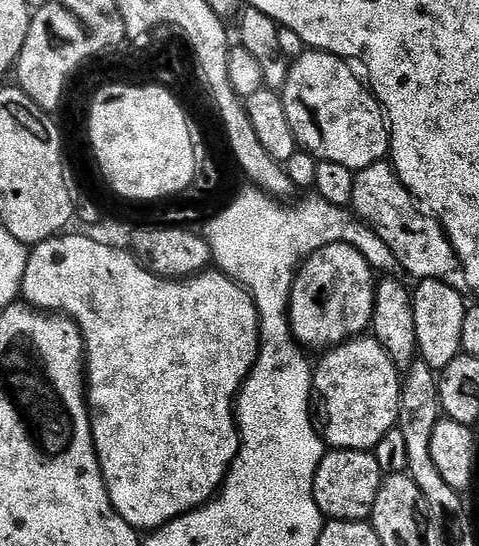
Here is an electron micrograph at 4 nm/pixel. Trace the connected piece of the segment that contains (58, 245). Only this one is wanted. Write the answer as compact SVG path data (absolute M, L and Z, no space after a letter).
M59 234L51 235L43 244L38 244L26 257L26 269L24 270L24 278L22 279L22 291L20 293L21 299L25 301L29 307L35 310L41 310L47 314L61 314L74 321L78 331L82 333L82 342L84 345L84 400L88 405L90 404L90 412L88 411L88 427L92 438L94 439L94 452L98 456L98 470L102 473L102 480L106 483L106 493L110 499L110 505L118 511L120 518L124 518L124 522L129 524L135 530L157 530L163 524L170 523L171 520L176 520L180 516L185 516L186 513L194 511L195 508L201 508L203 504L207 503L215 495L215 492L221 487L224 477L228 471L228 456L226 460L226 436L222 433L222 423L226 420L226 415L231 415L232 401L237 397L242 383L246 381L250 371L253 370L255 362L258 361L258 350L260 347L260 317L258 309L254 300L249 296L246 289L242 288L240 284L230 280L220 270L203 270L189 278L181 279L166 279L162 276L157 276L155 273L148 271L142 266L137 258L122 248L113 248L110 245L104 245L100 242L94 242L92 238L84 237L79 234L73 236L58 236Z

